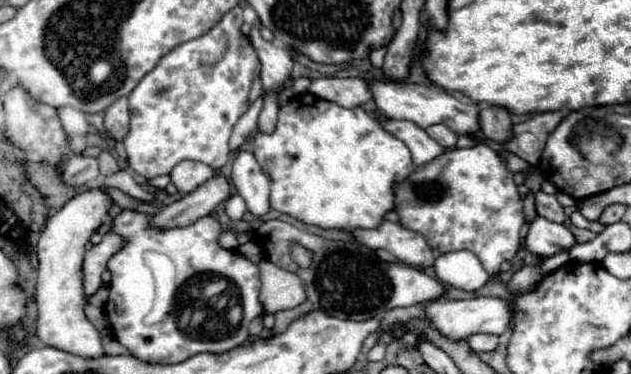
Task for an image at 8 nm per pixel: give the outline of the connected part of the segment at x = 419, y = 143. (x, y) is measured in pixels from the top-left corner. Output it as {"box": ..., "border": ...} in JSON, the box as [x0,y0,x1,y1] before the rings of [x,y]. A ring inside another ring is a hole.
{"box":[375,111,445,167],"border":[[[375,111],[375,119],[381,123],[381,127],[383,127],[387,133],[395,135],[397,139],[401,139],[401,141],[407,145],[407,149],[411,151],[411,159],[413,159],[413,163],[415,163],[417,167],[429,163],[431,159],[435,159],[437,155],[441,155],[441,153],[445,151],[437,141],[433,141],[433,139],[427,135],[425,129],[417,127],[417,125],[411,123],[411,121],[381,119],[381,113],[379,113],[379,111]]]}

